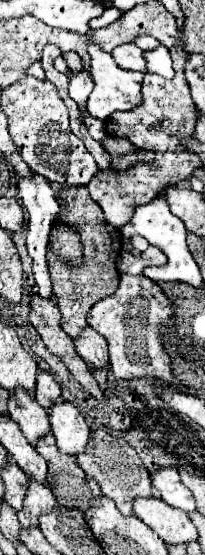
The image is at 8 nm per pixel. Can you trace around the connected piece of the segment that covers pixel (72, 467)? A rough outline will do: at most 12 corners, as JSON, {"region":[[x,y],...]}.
{"region":[[53,434],[35,450],[47,460],[47,486],[61,506],[85,512],[97,482],[59,452]]}

